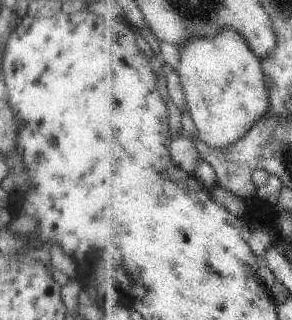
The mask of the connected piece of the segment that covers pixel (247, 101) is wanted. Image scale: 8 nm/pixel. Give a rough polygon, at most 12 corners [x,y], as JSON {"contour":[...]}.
{"contour":[[234,29],[192,37],[178,73],[200,137],[244,139],[272,107]]}

